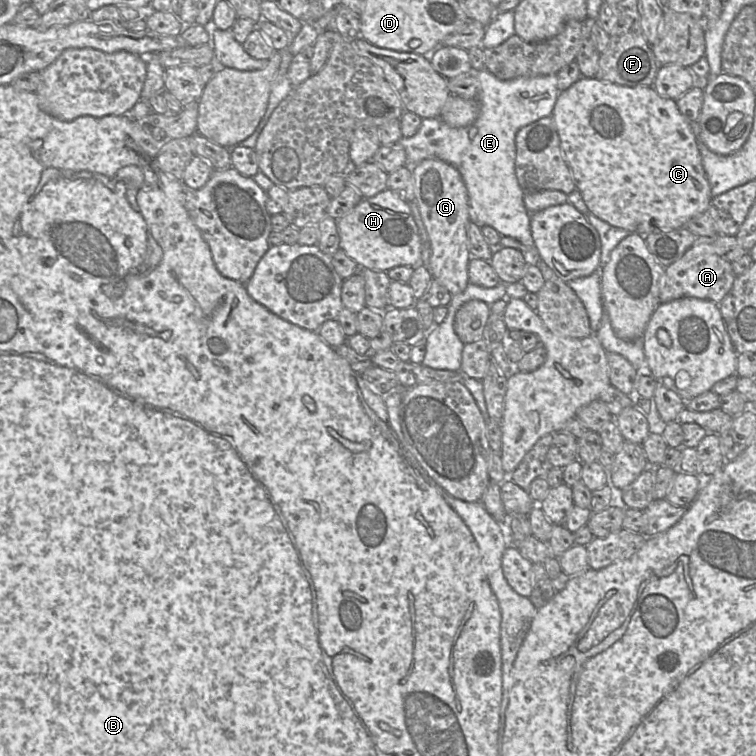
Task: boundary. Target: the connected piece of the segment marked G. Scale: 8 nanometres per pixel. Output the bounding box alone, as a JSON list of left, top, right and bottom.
[413,159,469,296]

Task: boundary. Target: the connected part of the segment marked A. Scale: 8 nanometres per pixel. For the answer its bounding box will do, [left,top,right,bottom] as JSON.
[659,241,736,304]

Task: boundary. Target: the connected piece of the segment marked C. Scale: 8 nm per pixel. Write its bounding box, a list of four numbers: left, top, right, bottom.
[552,76,712,238]

